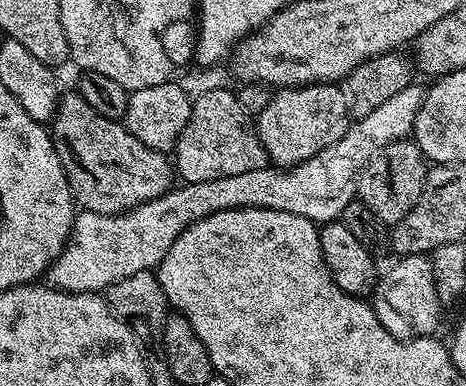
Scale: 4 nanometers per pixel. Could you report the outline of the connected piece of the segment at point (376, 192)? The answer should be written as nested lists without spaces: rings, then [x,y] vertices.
[[[401,138],[380,148],[380,152],[376,152],[370,163],[358,173],[357,197],[368,204],[368,208],[372,208],[373,214],[380,221],[387,224],[399,222],[404,220],[404,216],[408,216],[408,212],[412,212],[412,208],[420,200],[427,169],[427,159],[423,158],[417,142]]]

